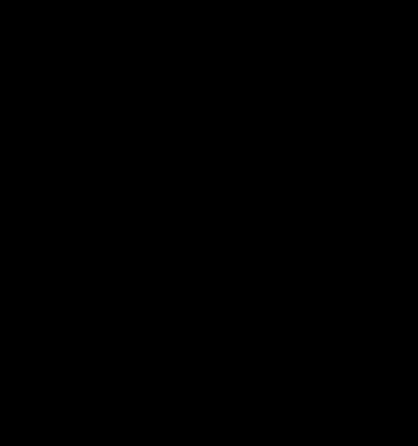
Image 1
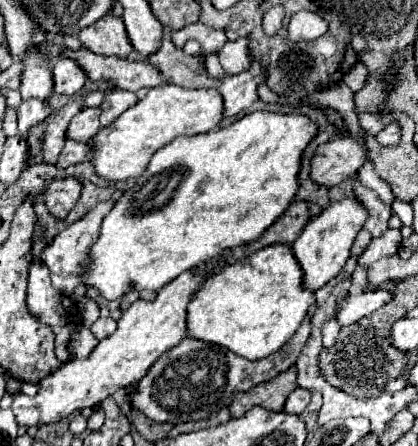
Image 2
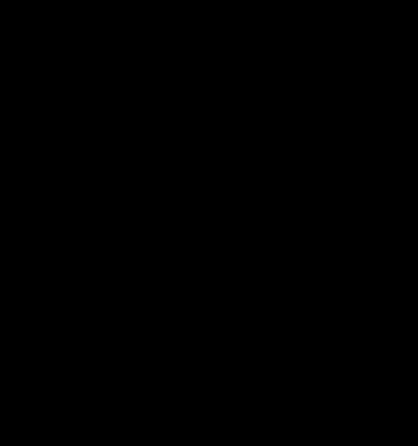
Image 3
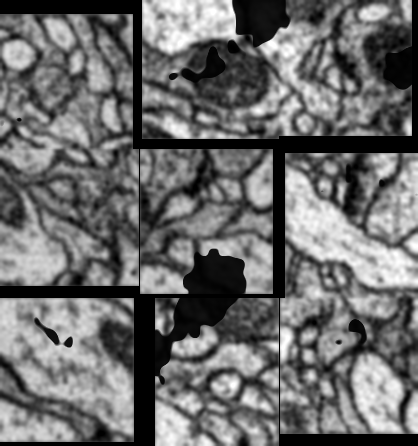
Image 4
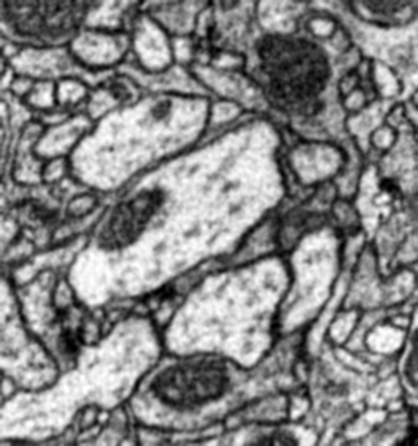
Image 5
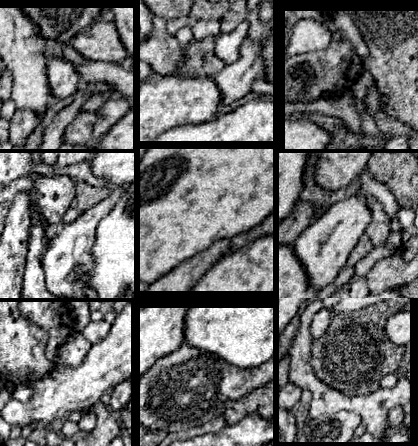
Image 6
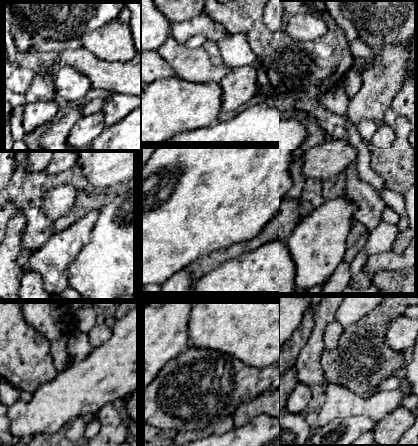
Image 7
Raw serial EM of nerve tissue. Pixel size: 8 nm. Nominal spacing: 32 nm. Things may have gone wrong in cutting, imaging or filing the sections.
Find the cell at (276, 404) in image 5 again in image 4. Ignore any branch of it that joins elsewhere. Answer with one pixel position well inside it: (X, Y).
(146, 96)

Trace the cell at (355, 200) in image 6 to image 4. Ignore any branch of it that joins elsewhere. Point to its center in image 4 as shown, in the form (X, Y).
(377, 391)

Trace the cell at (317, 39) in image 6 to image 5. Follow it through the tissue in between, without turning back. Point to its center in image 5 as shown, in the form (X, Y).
(323, 27)

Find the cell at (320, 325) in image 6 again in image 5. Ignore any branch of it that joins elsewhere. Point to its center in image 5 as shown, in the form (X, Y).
(353, 362)

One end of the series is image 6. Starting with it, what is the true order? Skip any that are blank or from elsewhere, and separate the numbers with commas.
6, 2, 7, 4, 5

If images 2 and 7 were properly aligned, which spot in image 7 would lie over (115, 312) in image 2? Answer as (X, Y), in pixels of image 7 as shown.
(112, 318)

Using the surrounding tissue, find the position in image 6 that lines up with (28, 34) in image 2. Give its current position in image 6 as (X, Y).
(21, 41)

